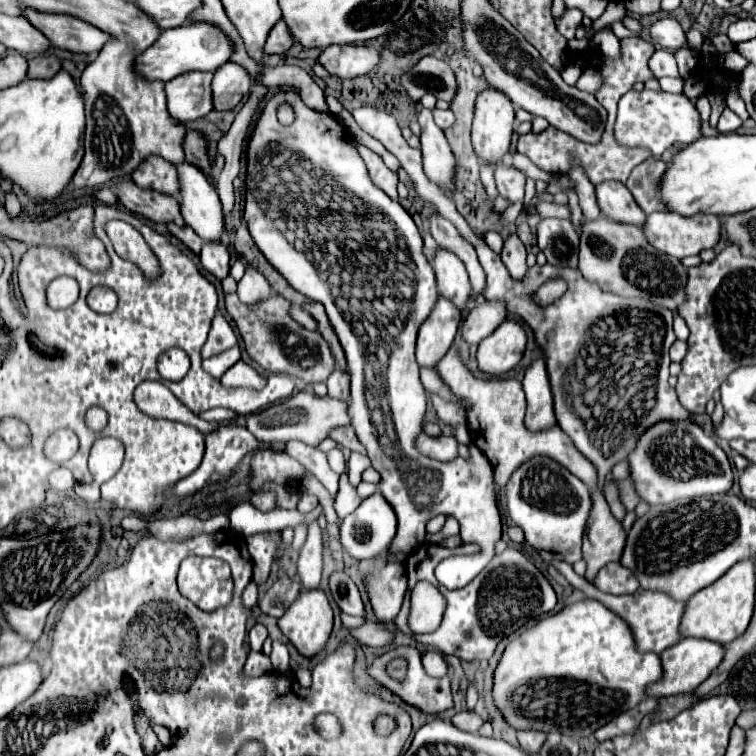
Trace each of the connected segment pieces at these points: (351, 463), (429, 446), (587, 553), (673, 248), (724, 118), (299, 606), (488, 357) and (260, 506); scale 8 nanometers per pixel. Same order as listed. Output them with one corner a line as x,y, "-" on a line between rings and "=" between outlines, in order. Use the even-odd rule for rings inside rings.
351,452
349,460
347,460
347,476
349,476
349,482
351,482
353,486
357,486
357,484
361,482
363,470
369,468
369,466
371,466
371,462
369,462
367,456
357,454
357,452
=
419,434
415,440
415,448
419,452
423,452
423,456
429,456
433,460
453,460
457,456
457,440
453,436
427,436
427,434
=
591,490
593,494
593,508
589,516
587,536
583,540
583,560
587,562
585,578
591,580
599,568
609,562
619,562
623,554
623,546
627,540
627,532
623,530
621,522
617,522
609,506
601,494
601,490
=
653,212
653,214
649,214
649,218
643,226
643,232
645,232
647,240
657,250
681,260
685,256
695,256
701,250
715,248
715,244
721,238
721,222
715,216
703,216
703,214
693,216
693,218
685,218
685,216
679,216
675,212
=
725,108
723,114
721,114
721,118
719,118
717,130
719,130
721,134
727,134
727,132
735,132
739,126
741,126
741,118
739,118
735,112
731,112
729,108
=
303,590
285,614
277,618
277,626
301,656
317,656
325,648
333,628
333,610
325,592
=
503,322
477,350
477,364
489,376
501,376
519,364
525,350
525,332
517,322
=
259,490
259,492
253,492
249,496
249,504
255,506
257,510
273,510
277,506
277,496
275,492
265,492
265,490

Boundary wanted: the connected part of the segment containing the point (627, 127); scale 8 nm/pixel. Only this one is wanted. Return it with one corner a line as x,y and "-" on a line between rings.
631,90
619,100
619,112
615,122
615,142
619,146
645,146
657,158
675,142
691,144
701,138
701,116
683,94
653,92
653,90

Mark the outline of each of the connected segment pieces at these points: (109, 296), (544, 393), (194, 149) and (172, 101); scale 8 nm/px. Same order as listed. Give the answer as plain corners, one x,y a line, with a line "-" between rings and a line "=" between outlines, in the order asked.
93,288
87,296
87,304
99,314
111,314
117,308
117,296
111,288
=
537,358
525,372
523,378
523,390
527,394
527,414
525,414
525,426
531,432
539,432
545,428
555,426
555,414
553,414
553,396
549,386
549,376
543,358
=
189,130
187,136
185,136
185,142
183,142
183,148
185,148
185,156
191,164
203,168
205,172
209,172
209,158
207,158
207,144
205,144
205,138
201,138
199,132
193,132
=
187,72
165,82
167,110
179,122
191,122
207,116
211,104
211,72

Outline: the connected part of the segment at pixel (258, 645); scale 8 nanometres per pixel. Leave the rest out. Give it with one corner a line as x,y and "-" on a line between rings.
256,623
249,631
248,635
250,649
257,652
262,651
262,644
268,637
267,628
261,623

